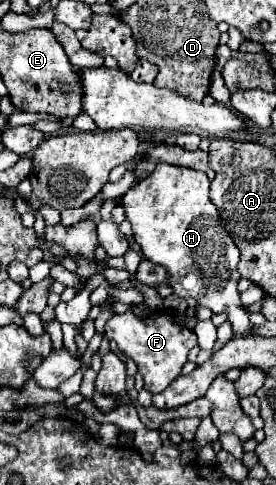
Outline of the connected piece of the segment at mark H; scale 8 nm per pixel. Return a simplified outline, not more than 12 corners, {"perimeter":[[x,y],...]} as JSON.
{"perimeter":[[160,163],[122,207],[166,285],[234,335],[240,253],[206,173]]}

